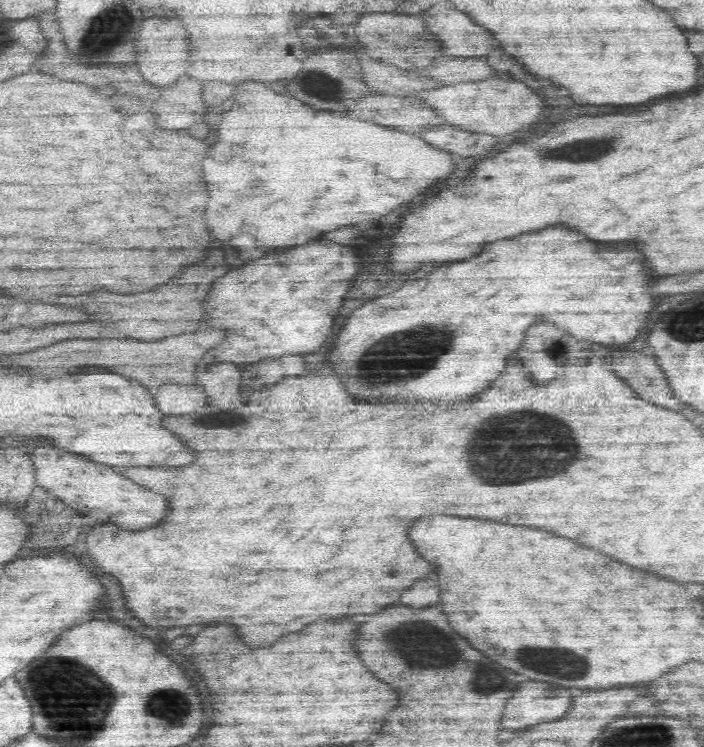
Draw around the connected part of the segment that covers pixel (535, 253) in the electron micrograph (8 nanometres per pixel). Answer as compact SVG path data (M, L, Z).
M554 226L542 232L530 232L528 238L522 234L510 240L498 240L470 260L434 268L426 278L408 280L402 288L368 300L352 310L330 342L328 362L332 374L338 376L356 402L462 404L468 396L482 390L484 384L490 388L504 370L506 356L520 348L524 328L532 322L550 320L558 328L572 332L576 338L590 338L592 342L630 342L644 326L644 318L652 306L644 288L646 282L648 280L638 272L638 252L622 246L610 252L600 250L594 248L590 240L576 232L568 232L566 228Z

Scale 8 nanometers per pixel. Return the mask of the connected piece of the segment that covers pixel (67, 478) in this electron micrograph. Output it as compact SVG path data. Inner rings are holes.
M34 446L26 452L36 468L36 484L64 500L66 506L86 512L98 520L114 520L116 524L126 524L126 528L144 528L146 524L154 524L154 520L162 520L166 502L158 494L132 484L110 468L48 446Z

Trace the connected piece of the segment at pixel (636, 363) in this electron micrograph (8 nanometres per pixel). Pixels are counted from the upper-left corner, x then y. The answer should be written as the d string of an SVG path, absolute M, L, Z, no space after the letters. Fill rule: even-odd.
M614 350L608 356L614 374L634 388L640 398L664 408L684 406L672 396L668 382L654 358L628 350Z

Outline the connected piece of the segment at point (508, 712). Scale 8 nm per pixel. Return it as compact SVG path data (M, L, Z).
M544 682L518 684L500 712L500 724L518 730L536 722L556 720L566 712L570 700L566 690L556 690Z

